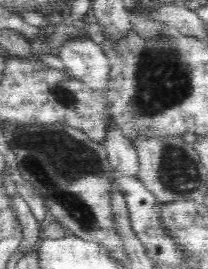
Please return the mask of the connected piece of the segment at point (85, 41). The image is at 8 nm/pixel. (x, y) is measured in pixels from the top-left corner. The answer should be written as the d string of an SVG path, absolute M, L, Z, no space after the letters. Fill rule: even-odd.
M74 37L58 49L57 56L72 77L96 91L107 91L110 63L102 47L89 37Z

